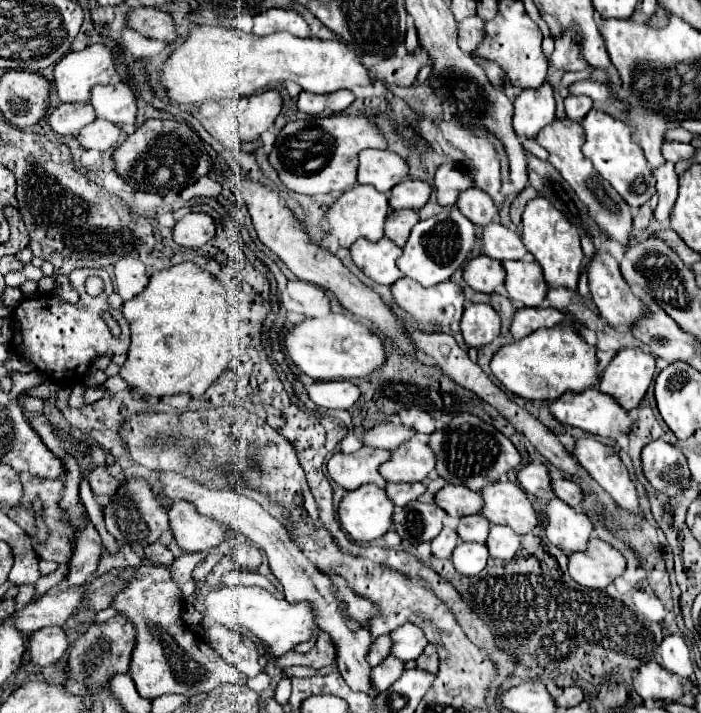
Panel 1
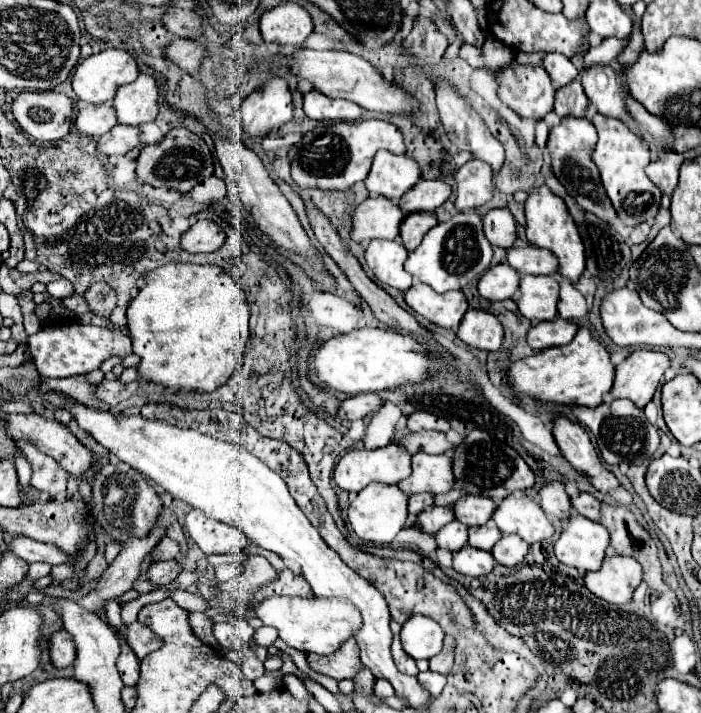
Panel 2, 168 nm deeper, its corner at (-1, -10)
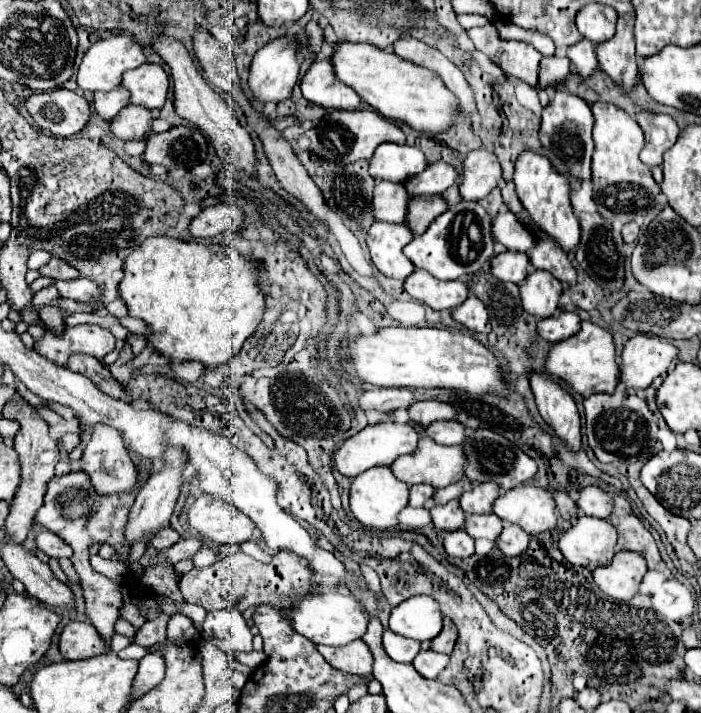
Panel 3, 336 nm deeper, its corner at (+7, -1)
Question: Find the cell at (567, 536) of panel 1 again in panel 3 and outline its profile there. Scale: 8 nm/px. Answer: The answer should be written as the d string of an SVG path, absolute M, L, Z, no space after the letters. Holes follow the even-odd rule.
M579 516L557 542L567 562L593 570L611 562L617 546L617 530L601 518Z

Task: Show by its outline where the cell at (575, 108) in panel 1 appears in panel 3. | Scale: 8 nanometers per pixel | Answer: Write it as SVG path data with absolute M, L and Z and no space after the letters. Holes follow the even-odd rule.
M559 56L543 58L541 70L539 70L539 86L541 86L541 90L553 88L553 86L565 82L565 78L569 74L571 74L571 62L567 58L559 58Z

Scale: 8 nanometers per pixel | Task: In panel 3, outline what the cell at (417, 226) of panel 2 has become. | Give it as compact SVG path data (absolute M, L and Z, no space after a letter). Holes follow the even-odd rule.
M417 196L409 200L405 224L411 226L413 234L423 234L429 224L447 210L447 204L441 196Z

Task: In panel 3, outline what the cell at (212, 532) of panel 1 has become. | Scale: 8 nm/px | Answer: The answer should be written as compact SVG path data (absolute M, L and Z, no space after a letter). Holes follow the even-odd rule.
M207 494L191 504L187 522L203 540L217 546L243 544L255 534L255 524L241 510Z

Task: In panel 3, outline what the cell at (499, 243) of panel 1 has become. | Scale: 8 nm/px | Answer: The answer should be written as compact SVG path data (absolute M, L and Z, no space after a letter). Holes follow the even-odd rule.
M553 240L535 242L535 246L531 250L527 250L527 256L529 256L529 262L531 262L533 268L547 270L557 280L567 282L567 284L577 282L577 274L571 266L567 254L563 250L559 250L559 246Z

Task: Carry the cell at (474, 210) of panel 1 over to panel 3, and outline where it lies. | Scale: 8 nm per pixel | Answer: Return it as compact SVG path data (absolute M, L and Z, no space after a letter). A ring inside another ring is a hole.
M503 210L493 218L491 232L493 232L493 238L509 250L527 252L535 244L533 234L521 222L517 222L517 216L509 210Z

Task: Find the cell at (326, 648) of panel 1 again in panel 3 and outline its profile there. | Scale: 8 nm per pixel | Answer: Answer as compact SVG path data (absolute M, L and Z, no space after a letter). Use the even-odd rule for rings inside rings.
M363 640L349 642L345 646L317 646L317 650L323 654L323 658L337 670L347 672L347 674L369 674L373 656L369 648L363 644Z

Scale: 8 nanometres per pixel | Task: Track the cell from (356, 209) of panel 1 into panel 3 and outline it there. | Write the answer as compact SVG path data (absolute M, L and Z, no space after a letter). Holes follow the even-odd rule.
M379 182L373 190L373 218L377 222L403 224L407 214L407 190L403 184Z

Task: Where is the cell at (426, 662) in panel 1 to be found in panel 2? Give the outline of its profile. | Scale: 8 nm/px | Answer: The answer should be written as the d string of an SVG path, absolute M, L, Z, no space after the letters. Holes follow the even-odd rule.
M445 635L445 645L443 645L443 651L435 657L429 659L429 667L431 671L437 671L437 673L443 673L447 675L453 667L453 651L455 651L455 639L451 635Z

